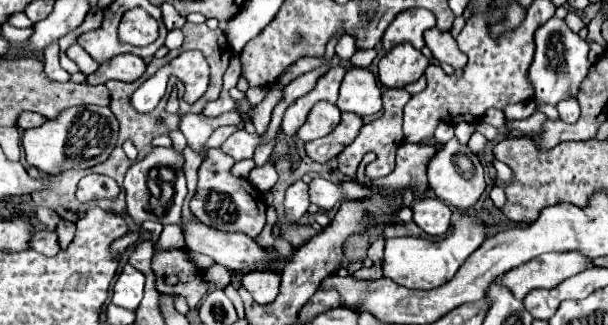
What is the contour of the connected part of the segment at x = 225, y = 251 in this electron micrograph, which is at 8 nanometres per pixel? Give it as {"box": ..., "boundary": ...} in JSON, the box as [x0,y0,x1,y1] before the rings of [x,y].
{"box":[183,218,279,272],"boundary":[[[193,218],[189,222],[183,224],[183,236],[185,236],[185,248],[199,252],[199,254],[207,254],[211,256],[217,264],[237,272],[237,270],[245,270],[245,266],[253,266],[253,264],[263,264],[267,268],[275,268],[279,264],[277,258],[269,258],[269,252],[265,248],[261,248],[253,238],[241,234],[241,232],[221,232],[217,228],[211,228],[207,224],[203,224],[201,220]]]}

